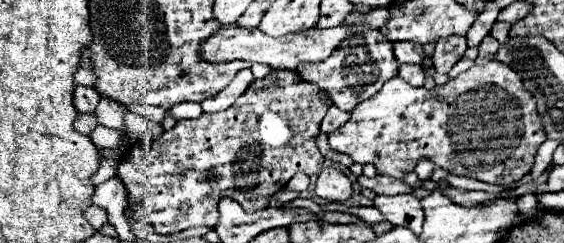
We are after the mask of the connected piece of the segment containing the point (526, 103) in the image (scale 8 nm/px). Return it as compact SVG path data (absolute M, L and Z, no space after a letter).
M489 61L485 65L475 63L447 85L431 91L425 87L411 87L401 81L401 77L389 79L379 93L361 101L351 111L351 119L345 127L329 135L329 145L333 151L349 155L359 165L375 165L379 175L405 177L415 169L419 159L429 159L453 175L465 175L493 185L511 185L531 171L535 153L545 139L547 135L541 125L537 103L523 87L521 77L501 61Z

